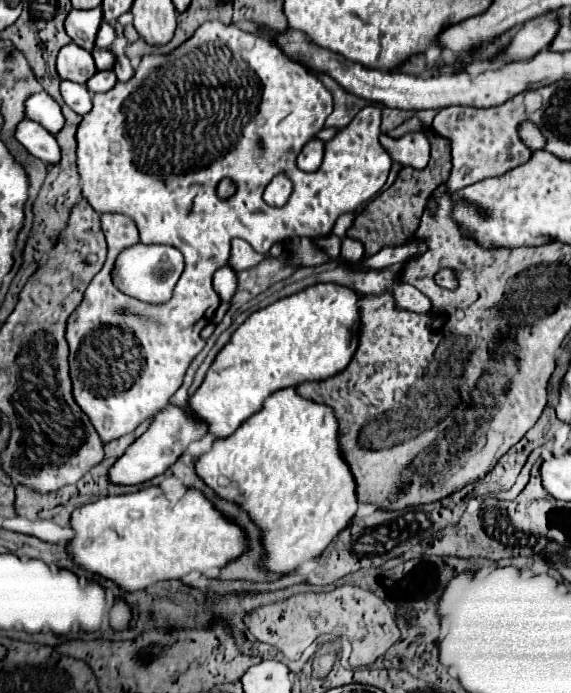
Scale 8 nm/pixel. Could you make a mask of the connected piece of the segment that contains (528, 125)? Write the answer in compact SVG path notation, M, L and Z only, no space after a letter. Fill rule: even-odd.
M524 122L520 126L520 136L530 146L530 150L542 150L544 148L544 136L532 122Z

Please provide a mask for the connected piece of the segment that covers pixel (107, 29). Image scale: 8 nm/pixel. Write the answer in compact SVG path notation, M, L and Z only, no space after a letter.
M102 22L100 32L98 32L98 36L96 36L96 44L94 44L94 48L108 48L108 46L114 42L114 38L116 38L116 30L114 30L114 26L108 24L108 22Z

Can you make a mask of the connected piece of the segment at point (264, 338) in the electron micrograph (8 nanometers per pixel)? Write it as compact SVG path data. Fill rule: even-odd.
M326 282L326 284L308 286L292 296L276 300L274 304L270 304L262 310L256 310L232 334L230 344L226 344L220 350L220 354L212 362L202 386L190 398L190 408L196 412L198 418L202 418L210 424L210 434L214 434L216 438L222 438L222 436L226 438L248 416L258 412L258 408L262 408L262 402L272 392L286 388L286 386L298 386L306 380L324 380L328 376L342 372L358 348L358 332L362 326L360 308L358 308L360 298L362 296L356 294L348 286Z

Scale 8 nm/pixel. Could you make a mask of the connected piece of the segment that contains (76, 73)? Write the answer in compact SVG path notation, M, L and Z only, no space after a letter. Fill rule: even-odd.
M74 42L60 48L58 74L62 80L86 84L94 72L96 72L96 64L88 50L76 46Z

